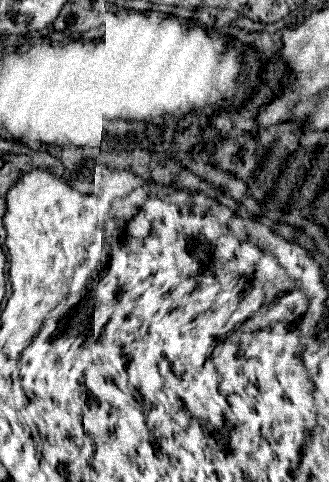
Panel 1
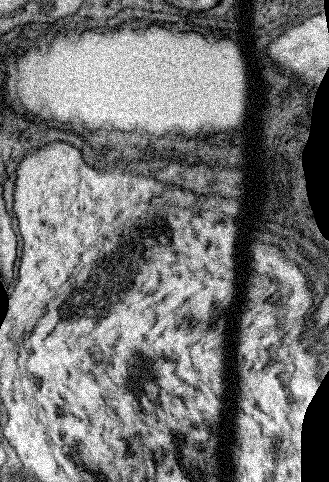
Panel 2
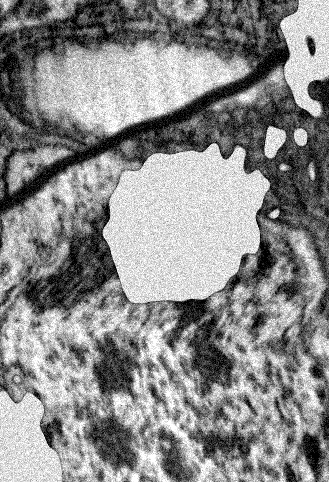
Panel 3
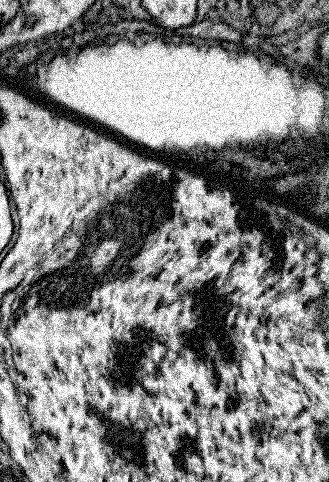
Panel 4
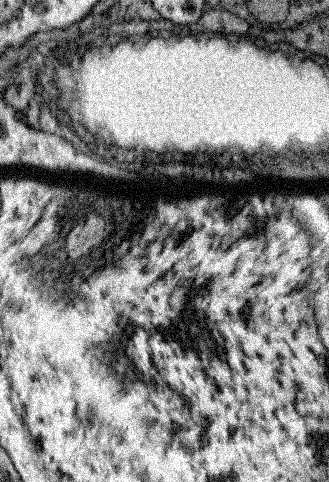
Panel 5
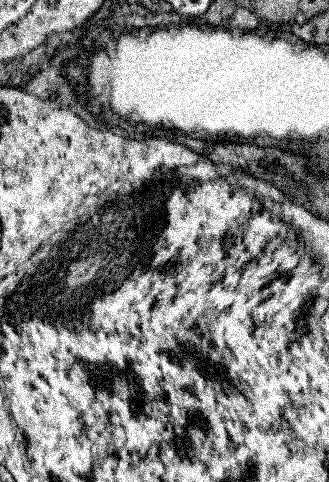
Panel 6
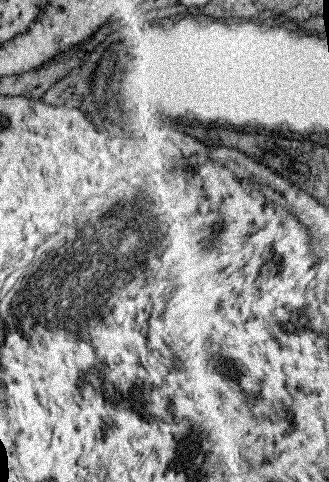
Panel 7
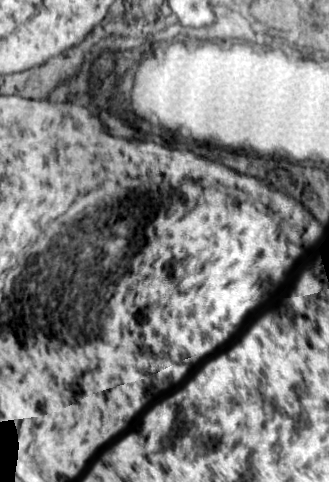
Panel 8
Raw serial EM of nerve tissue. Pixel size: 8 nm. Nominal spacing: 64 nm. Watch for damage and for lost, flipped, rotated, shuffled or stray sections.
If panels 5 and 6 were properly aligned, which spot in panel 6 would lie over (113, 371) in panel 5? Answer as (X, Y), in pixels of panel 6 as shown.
(121, 392)

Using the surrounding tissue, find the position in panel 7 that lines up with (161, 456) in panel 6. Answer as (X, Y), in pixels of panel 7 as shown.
(164, 465)

